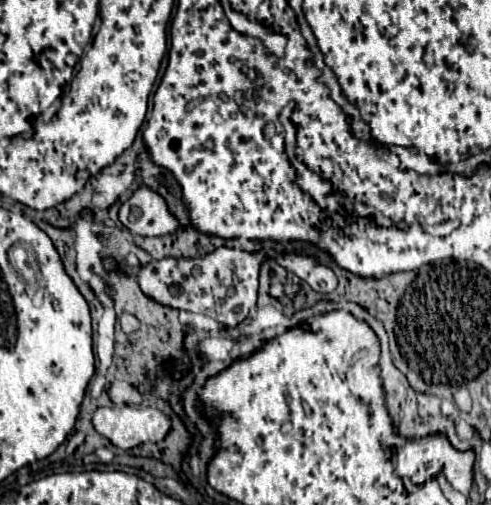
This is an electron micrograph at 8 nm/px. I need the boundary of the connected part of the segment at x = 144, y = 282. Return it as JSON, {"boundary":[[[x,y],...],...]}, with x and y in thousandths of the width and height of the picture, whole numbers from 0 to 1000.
{"boundary":[[[448,489],[436,505],[407,513],[326,513],[305,517],[281,537],[281,564],[289,580],[338,608],[387,620],[411,620],[428,632],[440,632],[456,648],[485,648],[521,616],[521,580],[525,580],[525,537],[538,501],[517,505],[493,493]]]}

